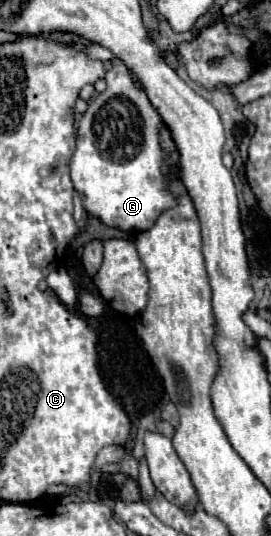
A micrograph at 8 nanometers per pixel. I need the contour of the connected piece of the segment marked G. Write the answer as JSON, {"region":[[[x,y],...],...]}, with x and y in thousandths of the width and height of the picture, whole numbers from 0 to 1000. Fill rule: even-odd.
{"region":[[[428,116],[391,134],[391,168],[325,190],[325,205],[310,209],[288,254],[280,254],[280,280],[258,295],[258,332],[273,343],[273,354],[303,369],[310,392],[384,414],[391,422],[428,422],[450,429],[502,429],[531,433],[568,422],[576,407],[657,381],[649,366],[620,354],[613,336],[642,332],[649,325],[598,325],[598,302],[613,295],[613,284],[590,272],[590,243],[598,228],[583,209],[561,201],[539,175],[494,160],[494,149],[472,134],[472,127],[443,116]],[[347,239],[399,239],[399,257],[347,257]]]}

